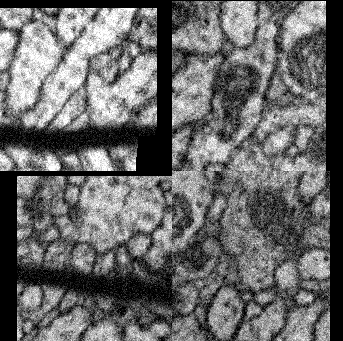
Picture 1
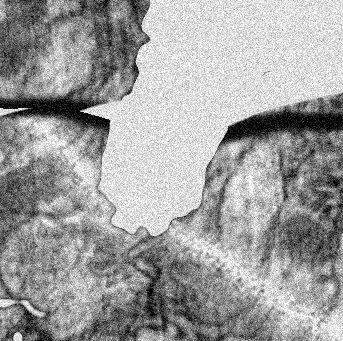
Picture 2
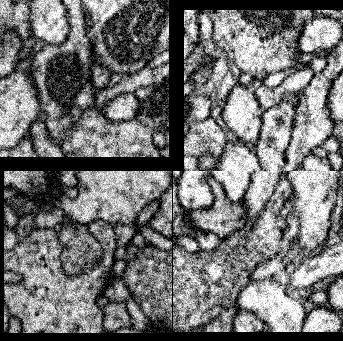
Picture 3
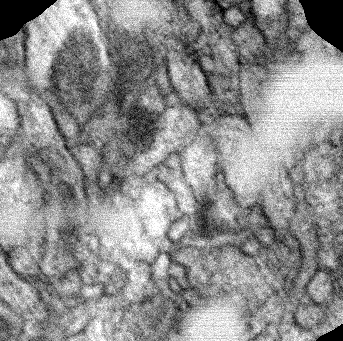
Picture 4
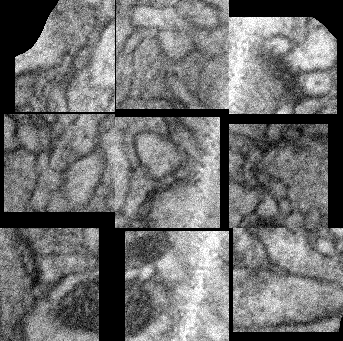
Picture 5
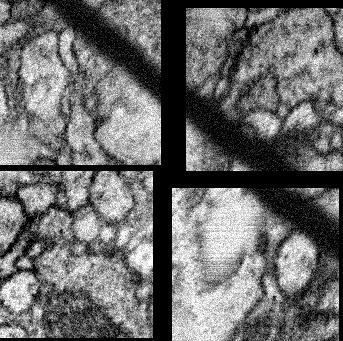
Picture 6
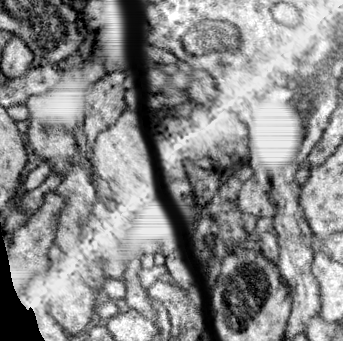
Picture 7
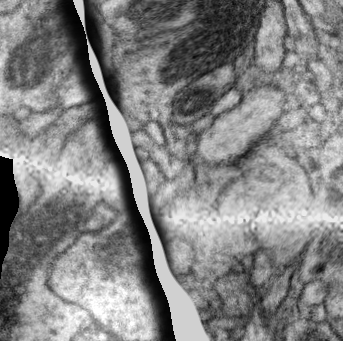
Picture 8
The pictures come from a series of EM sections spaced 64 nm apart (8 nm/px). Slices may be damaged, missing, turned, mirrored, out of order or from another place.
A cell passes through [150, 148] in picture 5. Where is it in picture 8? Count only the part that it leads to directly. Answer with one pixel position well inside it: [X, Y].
[246, 122]

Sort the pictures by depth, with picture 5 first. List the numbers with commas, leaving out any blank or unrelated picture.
5, 6, 3, 1, 4, 7, 2, 8

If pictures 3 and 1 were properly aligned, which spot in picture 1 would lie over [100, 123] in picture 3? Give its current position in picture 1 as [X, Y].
[257, 145]

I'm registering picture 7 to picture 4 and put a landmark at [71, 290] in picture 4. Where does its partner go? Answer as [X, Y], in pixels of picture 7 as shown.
[308, 72]

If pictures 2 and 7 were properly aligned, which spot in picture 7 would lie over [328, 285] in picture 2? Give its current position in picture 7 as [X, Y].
[8, 102]

